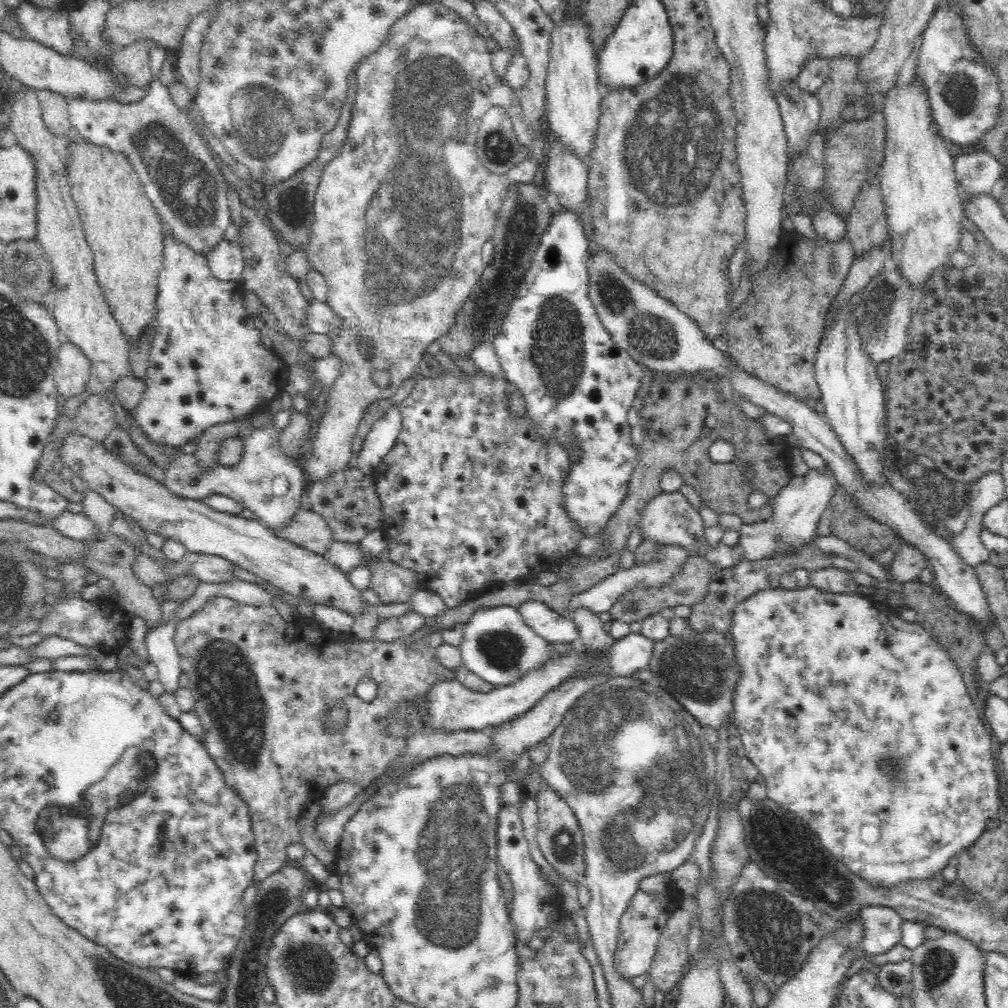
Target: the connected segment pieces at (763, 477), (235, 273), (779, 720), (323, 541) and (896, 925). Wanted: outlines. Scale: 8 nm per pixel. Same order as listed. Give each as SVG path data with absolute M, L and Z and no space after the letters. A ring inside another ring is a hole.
M699 372L653 374L651 390L644 396L644 408L638 412L644 439L637 450L625 497L607 523L613 541L608 554L627 547L631 532L641 522L648 502L662 492L661 478L666 471L678 473L683 482L692 485L701 495L701 500L718 513L737 514L745 525L756 526L772 519L778 492L788 486L794 476L793 446L788 437L773 436L762 417L757 420L748 417L737 402L737 395L735 399L723 396L718 376L713 373L701 372L701 376ZM716 440L724 440L735 447L732 462L714 463L709 452ZM753 490L767 496L766 504L757 511L747 506L748 495Z
M222 239L217 248L206 257L214 278L220 281L241 281L245 262L239 240Z
M814 585L804 588L804 590L788 590L786 587L772 588L770 590L761 590L756 594L747 598L744 602L740 602L736 606L736 616L732 622L732 635L736 650L744 674L738 688L737 701L734 704L736 712L732 722L738 727L740 736L745 750L745 756L752 760L752 763L758 767L759 772L764 776L766 782L767 798L775 804L788 811L794 811L794 814L804 818L806 822L813 826L813 829L819 834L824 847L834 853L834 856L846 864L850 871L855 872L860 876L864 876L873 882L881 882L885 886L908 880L908 878L928 878L935 872L941 871L947 865L948 859L964 847L971 845L985 830L985 821L994 818L998 812L999 797L998 797L998 781L994 774L996 769L993 762L993 744L991 741L992 733L980 713L974 708L967 684L959 671L959 668L953 663L953 660L946 654L946 651L927 633L927 630L916 623L915 621L906 622L902 620L897 611L894 611L884 600L876 600L874 596L864 595L862 592L854 592L850 594L836 594L828 591L823 591L821 588Z
M300 506L292 513L284 526L268 527L278 539L292 543L296 547L309 550L314 554L324 555L332 544L332 530L325 520L311 509Z
M874 906L862 910L866 921L865 951L868 954L887 953L903 938L904 919L895 909Z

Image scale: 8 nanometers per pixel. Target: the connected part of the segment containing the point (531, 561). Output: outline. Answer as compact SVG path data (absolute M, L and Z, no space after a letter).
M446 368L440 369L432 376L418 376L411 394L400 404L404 418L400 437L382 463L370 474L381 502L380 529L388 538L386 552L392 559L391 562L416 573L420 585L438 594L446 607L454 608L479 593L490 592L501 585L536 576L538 572L550 571L555 564L560 568L562 564L578 555L581 543L591 534L566 507L565 484L573 474L574 464L569 460L565 442L561 442L553 434L546 434L542 423L537 422L530 412L515 414L512 411L513 391L514 384L504 370L494 375L478 368L470 374L461 369L460 372L454 372Z

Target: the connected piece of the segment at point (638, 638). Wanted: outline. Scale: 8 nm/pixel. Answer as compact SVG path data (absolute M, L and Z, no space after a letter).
M629 632L624 638L619 639L617 646L612 650L612 658L609 659L614 675L628 677L644 669L651 648L652 641L640 633Z

